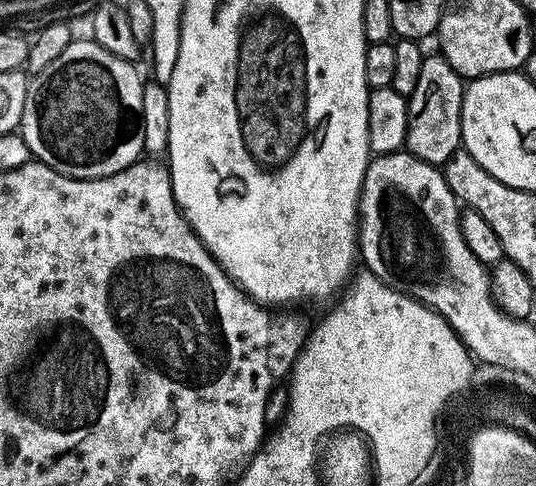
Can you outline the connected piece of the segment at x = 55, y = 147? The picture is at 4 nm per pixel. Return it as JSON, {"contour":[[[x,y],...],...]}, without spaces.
{"contour":[[[73,40],[51,64],[31,75],[26,104],[18,133],[24,137],[32,158],[44,162],[60,174],[71,178],[101,178],[122,172],[130,164],[141,161],[144,150],[145,83],[133,63],[122,60],[91,40]]]}

